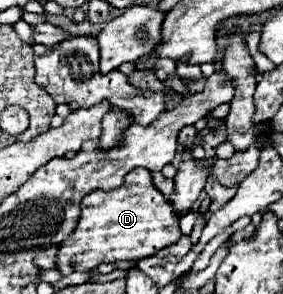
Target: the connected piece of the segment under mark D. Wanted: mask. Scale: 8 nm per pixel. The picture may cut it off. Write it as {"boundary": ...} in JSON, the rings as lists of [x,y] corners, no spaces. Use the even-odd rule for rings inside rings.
{"boundary":[[[134,169],[124,177],[124,185],[114,191],[94,191],[90,197],[82,199],[82,213],[74,233],[60,243],[56,255],[56,267],[62,275],[70,275],[72,271],[94,271],[100,263],[114,263],[120,259],[142,259],[158,253],[160,249],[176,243],[182,237],[178,227],[178,217],[174,217],[174,209],[170,209],[170,201],[154,187],[148,169]]]}

